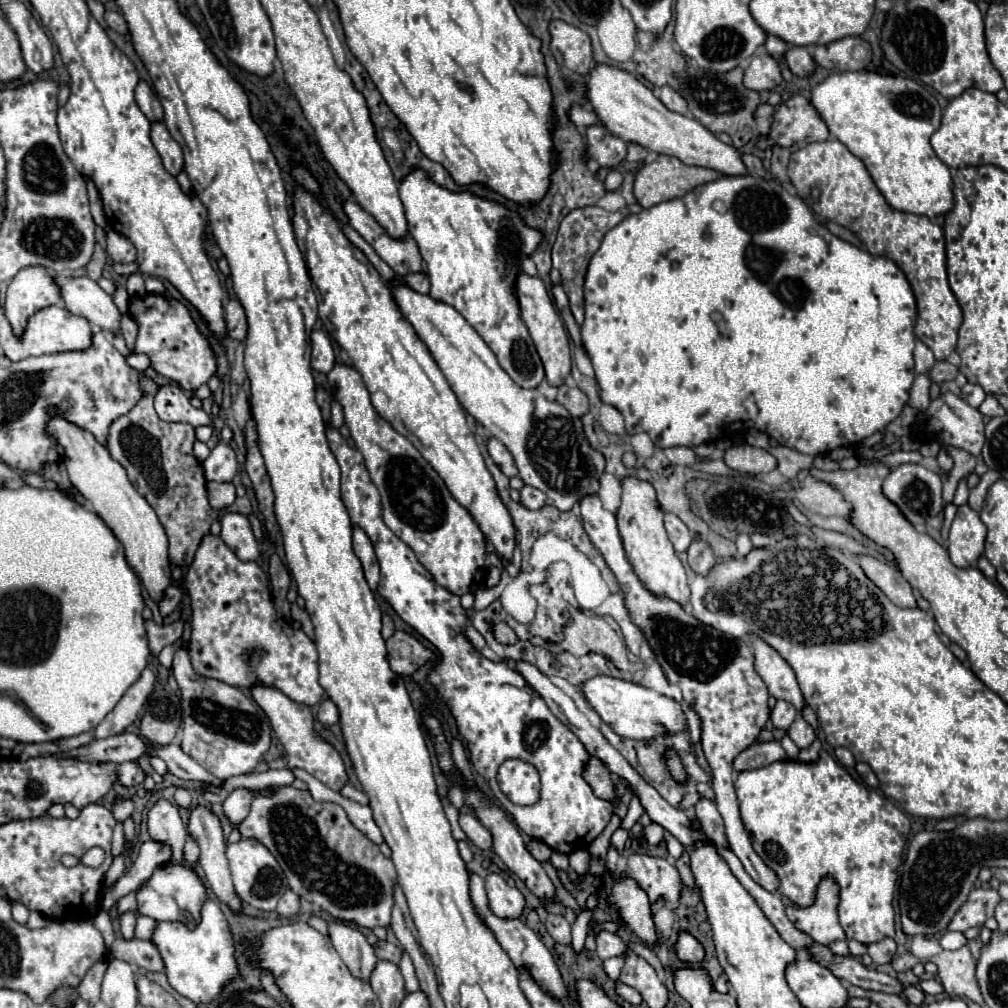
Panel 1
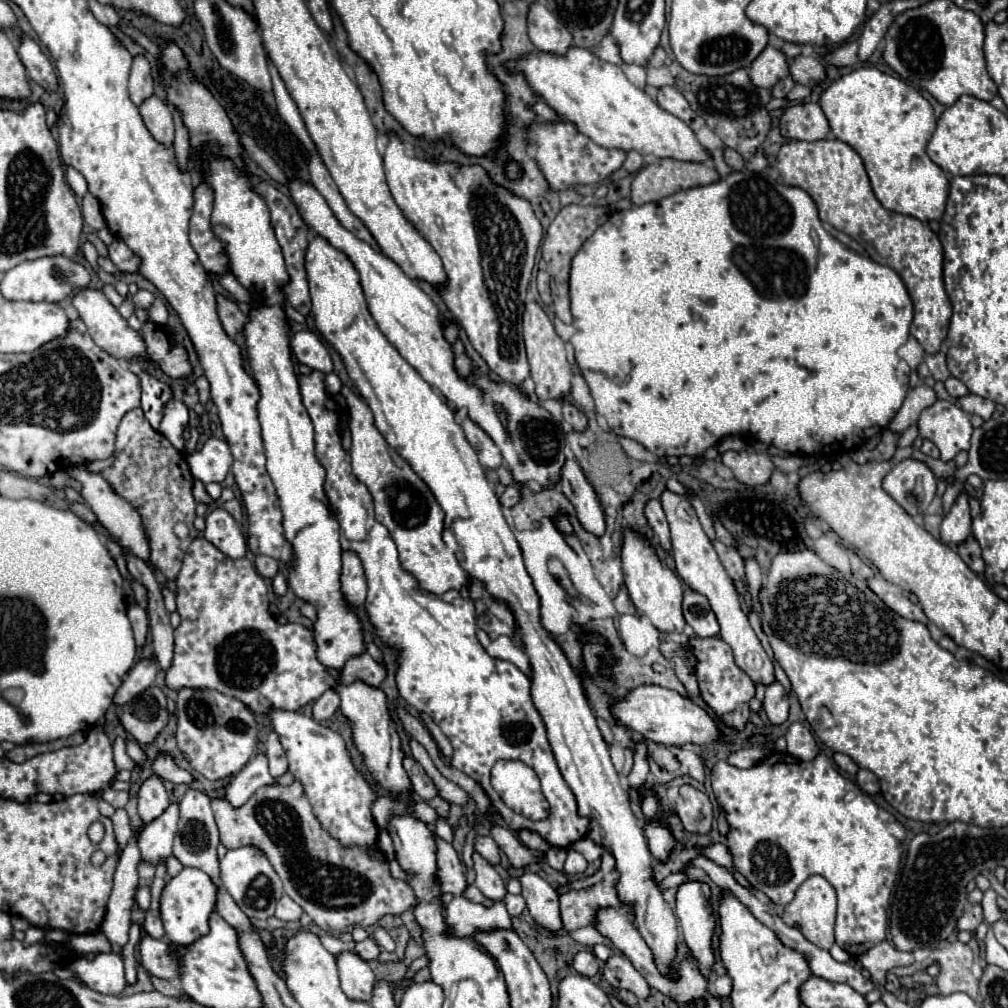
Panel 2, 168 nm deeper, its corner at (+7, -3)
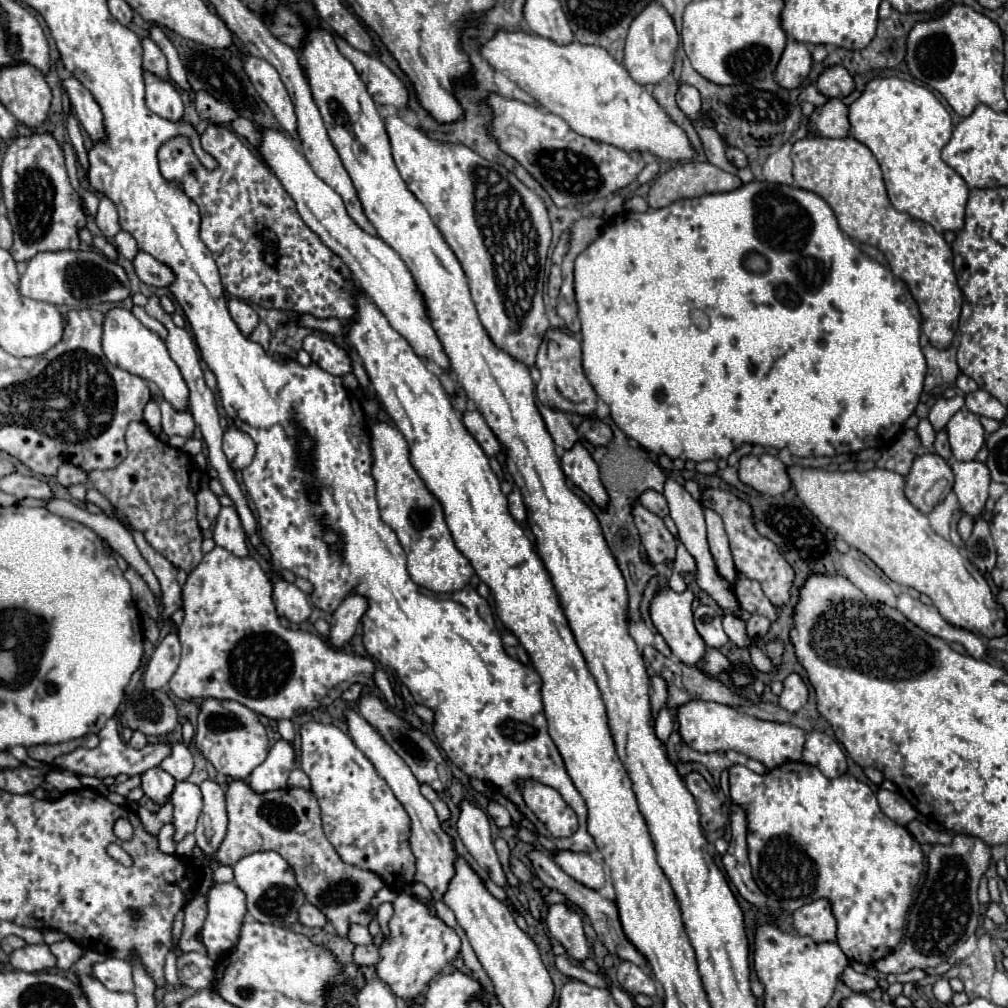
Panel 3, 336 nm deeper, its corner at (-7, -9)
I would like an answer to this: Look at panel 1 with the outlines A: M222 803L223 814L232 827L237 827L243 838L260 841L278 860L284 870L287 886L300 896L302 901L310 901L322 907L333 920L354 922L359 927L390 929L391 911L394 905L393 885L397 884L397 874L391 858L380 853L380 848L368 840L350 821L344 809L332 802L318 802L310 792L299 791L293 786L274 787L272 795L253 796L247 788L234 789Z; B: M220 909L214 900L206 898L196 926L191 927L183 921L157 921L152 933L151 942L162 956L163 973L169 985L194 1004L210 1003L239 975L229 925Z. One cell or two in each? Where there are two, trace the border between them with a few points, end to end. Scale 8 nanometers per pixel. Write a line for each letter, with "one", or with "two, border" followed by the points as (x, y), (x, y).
A: two, border (253, 796), (249, 813), (237, 826)
B: one

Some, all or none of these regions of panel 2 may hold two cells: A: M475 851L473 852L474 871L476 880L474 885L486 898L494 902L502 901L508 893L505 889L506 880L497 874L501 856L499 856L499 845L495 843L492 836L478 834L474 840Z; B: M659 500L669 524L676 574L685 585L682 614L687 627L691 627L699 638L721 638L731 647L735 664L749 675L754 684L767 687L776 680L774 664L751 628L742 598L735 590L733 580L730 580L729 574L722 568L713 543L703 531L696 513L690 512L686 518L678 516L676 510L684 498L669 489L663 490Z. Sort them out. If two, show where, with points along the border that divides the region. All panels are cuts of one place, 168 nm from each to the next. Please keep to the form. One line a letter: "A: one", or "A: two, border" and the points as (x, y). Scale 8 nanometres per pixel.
A: two, border (475, 851), (478, 851), (497, 868)
B: two, border (685, 588), (698, 591), (708, 601), (718, 624), (718, 636)

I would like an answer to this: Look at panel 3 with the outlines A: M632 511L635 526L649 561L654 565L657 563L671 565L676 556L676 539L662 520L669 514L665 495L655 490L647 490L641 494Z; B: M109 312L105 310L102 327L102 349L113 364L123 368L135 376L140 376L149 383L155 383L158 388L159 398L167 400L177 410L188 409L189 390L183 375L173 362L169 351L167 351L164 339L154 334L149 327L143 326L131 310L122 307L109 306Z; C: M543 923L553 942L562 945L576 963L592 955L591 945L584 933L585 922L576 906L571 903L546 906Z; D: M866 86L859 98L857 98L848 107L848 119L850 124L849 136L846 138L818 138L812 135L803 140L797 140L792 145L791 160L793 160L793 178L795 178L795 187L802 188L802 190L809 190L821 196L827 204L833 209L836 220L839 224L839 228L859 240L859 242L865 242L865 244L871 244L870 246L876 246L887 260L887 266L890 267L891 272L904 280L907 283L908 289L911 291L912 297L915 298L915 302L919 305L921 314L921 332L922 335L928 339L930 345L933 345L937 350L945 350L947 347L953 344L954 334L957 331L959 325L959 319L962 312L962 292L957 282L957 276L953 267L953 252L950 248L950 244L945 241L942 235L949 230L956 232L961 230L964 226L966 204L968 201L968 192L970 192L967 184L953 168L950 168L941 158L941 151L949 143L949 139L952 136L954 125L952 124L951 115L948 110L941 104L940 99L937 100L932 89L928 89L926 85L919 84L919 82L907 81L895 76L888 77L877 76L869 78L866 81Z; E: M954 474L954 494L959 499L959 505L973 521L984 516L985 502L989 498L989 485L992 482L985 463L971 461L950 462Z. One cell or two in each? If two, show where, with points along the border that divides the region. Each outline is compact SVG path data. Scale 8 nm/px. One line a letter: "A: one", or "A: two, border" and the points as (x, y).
A: two, border (639, 503), (650, 511), (661, 519)
B: one
C: one
D: two, border (849, 136), (860, 141), (875, 158), (890, 203), (898, 211), (905, 211), (942, 233)
E: one

